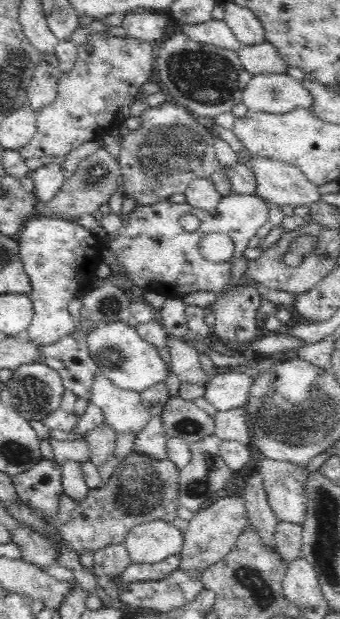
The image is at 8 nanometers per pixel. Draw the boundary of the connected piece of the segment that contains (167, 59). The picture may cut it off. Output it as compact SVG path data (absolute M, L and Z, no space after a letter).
M183 31L176 32L166 41L157 43L156 60L160 85L167 95L167 100L199 116L214 117L222 112L231 111L235 104L242 102L243 90L249 84L252 76L241 64L237 51L213 46L212 44L195 42Z

